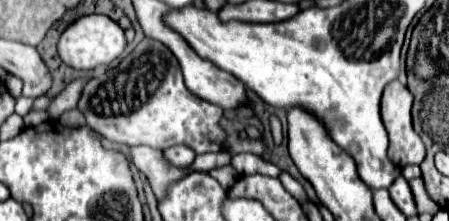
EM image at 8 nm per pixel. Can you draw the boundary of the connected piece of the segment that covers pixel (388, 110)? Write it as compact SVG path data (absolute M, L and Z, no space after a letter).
M392 81L384 89L380 111L390 137L388 157L396 167L420 165L426 157L426 147L412 127L412 103L412 93L400 81Z

